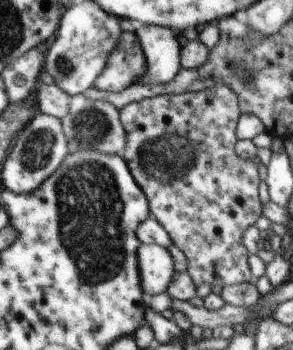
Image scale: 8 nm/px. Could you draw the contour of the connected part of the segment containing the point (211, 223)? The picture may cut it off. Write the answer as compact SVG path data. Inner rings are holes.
M224 82L195 93L144 98L120 110L120 119L127 133L122 151L124 161L146 194L152 215L168 232L172 243L187 257L186 271L197 287L202 283L226 287L255 280L248 266L250 253L242 242L242 234L262 215L261 180L258 165L253 160L238 156L234 150L240 114L239 97Z

